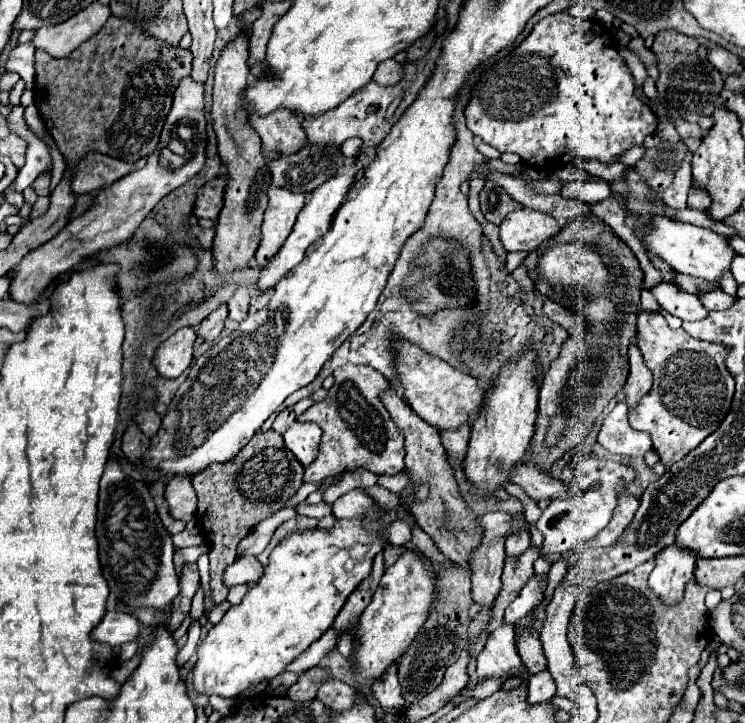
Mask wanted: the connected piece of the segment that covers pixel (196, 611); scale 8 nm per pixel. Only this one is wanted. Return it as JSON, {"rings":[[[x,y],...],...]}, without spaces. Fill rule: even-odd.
{"rings":[[[200,585],[199,589],[197,590],[192,600],[191,610],[189,614],[191,621],[199,620],[199,618],[203,616],[203,612],[204,612],[204,590]]]}

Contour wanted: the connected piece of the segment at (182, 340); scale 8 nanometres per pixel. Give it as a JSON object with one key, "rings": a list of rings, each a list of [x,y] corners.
{"rings":[[[191,326],[179,328],[173,336],[169,336],[155,352],[155,368],[165,378],[181,376],[191,360],[193,360],[193,344],[197,340],[197,332]]]}

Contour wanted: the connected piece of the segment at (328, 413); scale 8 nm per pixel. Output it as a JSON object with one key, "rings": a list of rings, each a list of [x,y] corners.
{"rings":[[[353,364],[337,368],[333,376],[335,384],[329,388],[327,398],[313,404],[299,418],[301,422],[315,422],[323,430],[319,454],[313,464],[305,468],[305,482],[321,482],[327,476],[337,476],[359,466],[379,476],[401,472],[405,468],[403,432],[393,424],[387,408],[383,408],[383,402],[379,400],[379,392],[387,392],[387,388],[391,388],[389,380],[373,368]]]}

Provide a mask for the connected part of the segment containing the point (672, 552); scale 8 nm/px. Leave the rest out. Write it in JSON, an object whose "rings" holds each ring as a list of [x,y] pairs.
{"rings":[[[673,544],[655,556],[655,568],[649,574],[649,588],[661,604],[675,606],[683,600],[685,586],[695,578],[697,556]]]}

